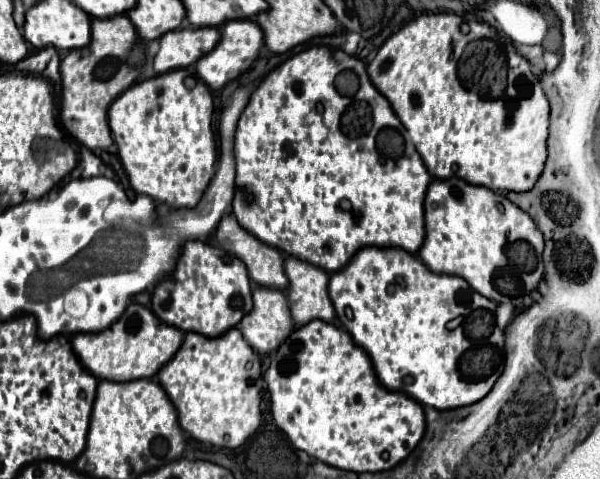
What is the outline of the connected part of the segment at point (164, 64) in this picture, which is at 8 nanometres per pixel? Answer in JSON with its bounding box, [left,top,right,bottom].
[153,27,219,73]

